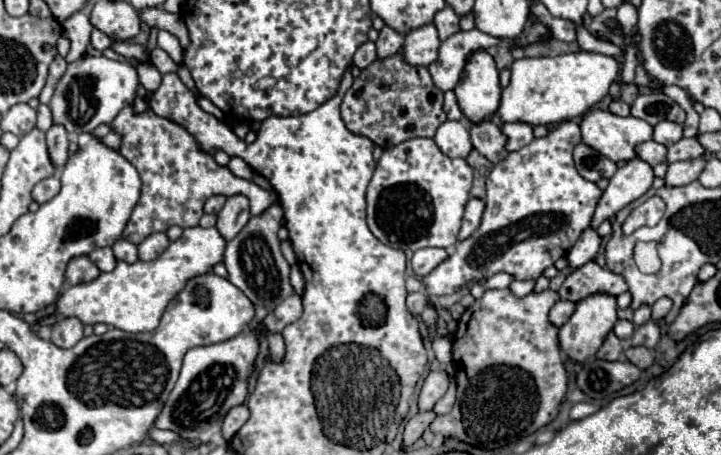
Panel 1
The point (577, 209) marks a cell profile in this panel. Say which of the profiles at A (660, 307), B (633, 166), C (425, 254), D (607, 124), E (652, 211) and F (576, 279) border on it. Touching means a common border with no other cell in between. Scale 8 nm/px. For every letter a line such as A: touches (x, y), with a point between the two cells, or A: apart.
A: apart
B: touches (595, 208)
C: touches (436, 265)
D: touches (580, 130)
E: apart
F: apart

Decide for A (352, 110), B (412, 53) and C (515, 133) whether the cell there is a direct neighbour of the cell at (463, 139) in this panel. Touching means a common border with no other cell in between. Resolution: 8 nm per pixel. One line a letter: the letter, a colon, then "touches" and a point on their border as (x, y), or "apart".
A: touches (437, 128)
B: apart
C: apart

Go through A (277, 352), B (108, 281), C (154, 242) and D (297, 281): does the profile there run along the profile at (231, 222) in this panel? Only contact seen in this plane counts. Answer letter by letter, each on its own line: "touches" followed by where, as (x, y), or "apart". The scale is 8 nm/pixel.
A: apart
B: touches (220, 235)
C: apart
D: apart

